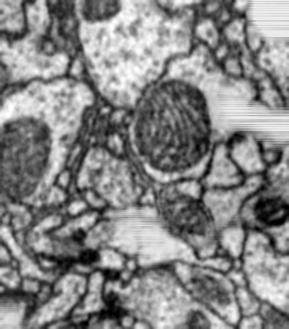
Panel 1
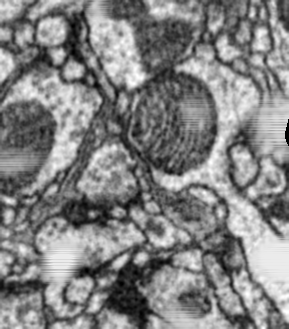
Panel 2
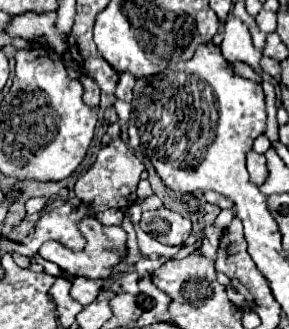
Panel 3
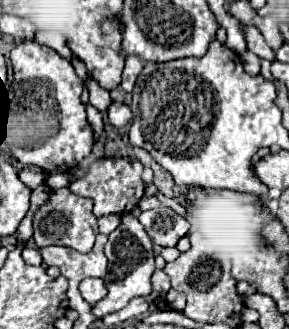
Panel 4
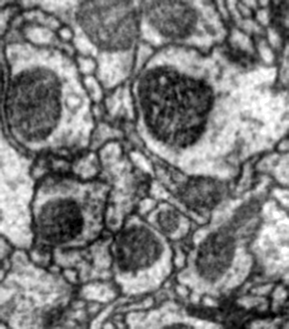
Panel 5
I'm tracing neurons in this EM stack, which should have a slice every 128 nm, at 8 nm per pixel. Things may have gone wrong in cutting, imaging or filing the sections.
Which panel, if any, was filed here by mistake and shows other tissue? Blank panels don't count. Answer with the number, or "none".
none

